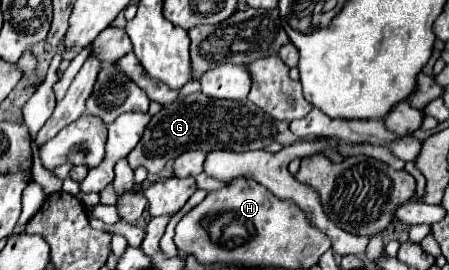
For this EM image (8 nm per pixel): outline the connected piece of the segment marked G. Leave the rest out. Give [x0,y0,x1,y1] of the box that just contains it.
[128,93,298,173]

